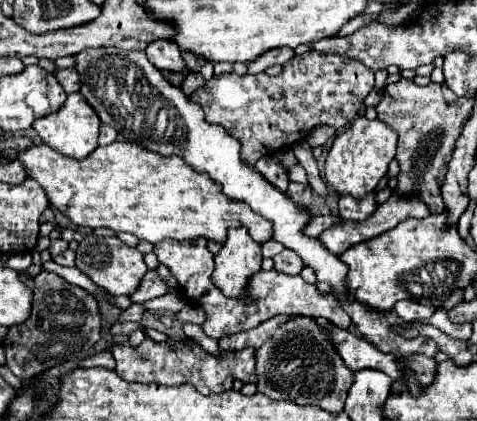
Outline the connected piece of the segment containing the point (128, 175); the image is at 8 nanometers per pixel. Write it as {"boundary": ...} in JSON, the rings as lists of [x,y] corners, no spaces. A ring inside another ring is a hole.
{"boundary":[[[111,143],[97,147],[85,159],[71,159],[41,145],[19,155],[29,177],[45,189],[51,205],[63,211],[75,225],[89,229],[113,229],[133,233],[137,239],[159,243],[163,239],[207,239],[225,243],[227,229],[247,227],[257,243],[273,237],[273,225],[243,201],[227,197],[207,173],[197,173],[181,157],[163,157],[135,143]]]}

